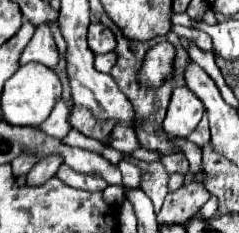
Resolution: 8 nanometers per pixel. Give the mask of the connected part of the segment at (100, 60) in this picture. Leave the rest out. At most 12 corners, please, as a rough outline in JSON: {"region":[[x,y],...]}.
{"region":[[115,52],[95,56],[95,70],[109,72]]}

